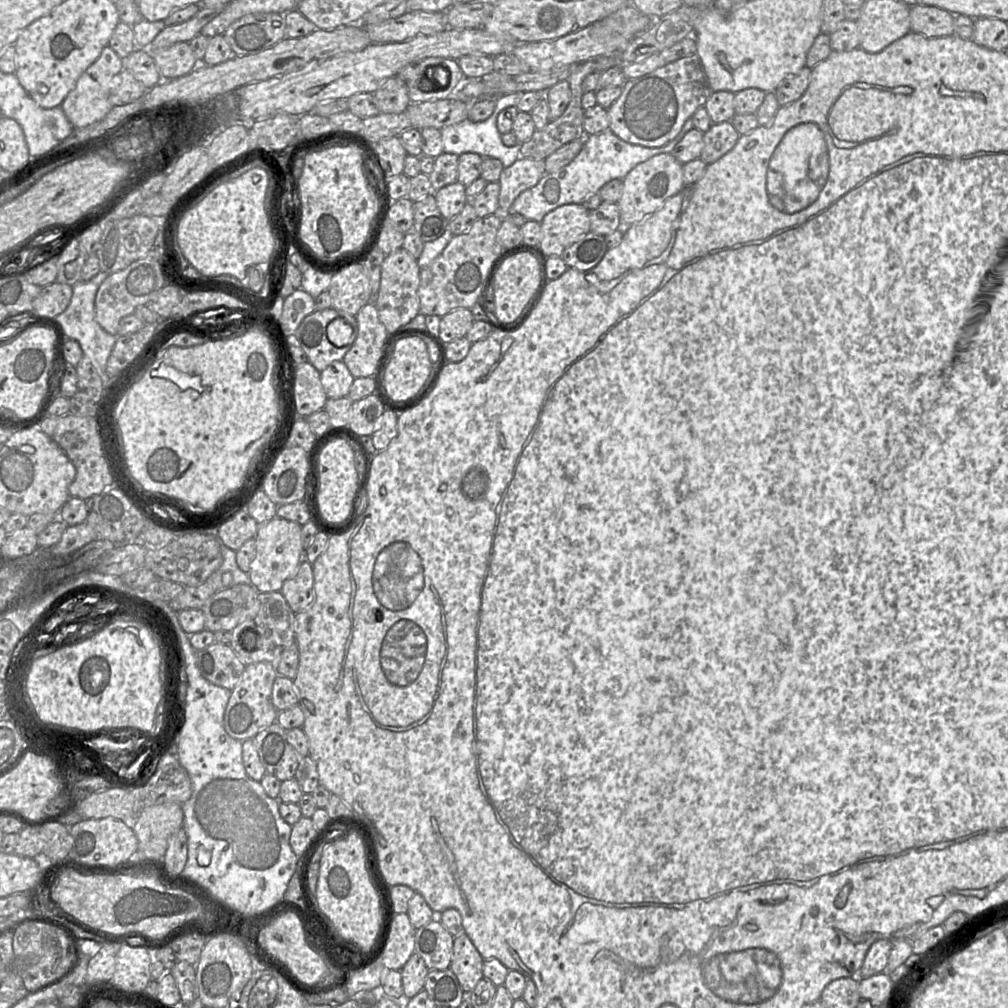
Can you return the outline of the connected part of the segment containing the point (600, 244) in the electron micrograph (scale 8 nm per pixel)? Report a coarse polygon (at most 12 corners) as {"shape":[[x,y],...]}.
{"shape":[[590,231],[560,257],[568,268],[587,271],[602,260],[605,236]]}

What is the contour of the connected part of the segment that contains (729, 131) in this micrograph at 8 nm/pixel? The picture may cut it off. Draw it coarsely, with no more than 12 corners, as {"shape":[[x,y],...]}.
{"shape":[[731,122],[704,133],[700,158],[711,164],[729,152],[740,134]]}

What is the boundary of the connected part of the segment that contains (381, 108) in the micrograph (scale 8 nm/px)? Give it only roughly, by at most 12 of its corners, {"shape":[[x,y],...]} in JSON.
{"shape":[[398,76],[372,95],[379,113],[401,113],[410,105]]}

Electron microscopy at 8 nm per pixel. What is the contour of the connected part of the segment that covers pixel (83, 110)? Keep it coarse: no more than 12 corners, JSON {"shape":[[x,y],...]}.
{"shape":[[106,45],[61,104],[74,128],[111,110],[123,59]]}

